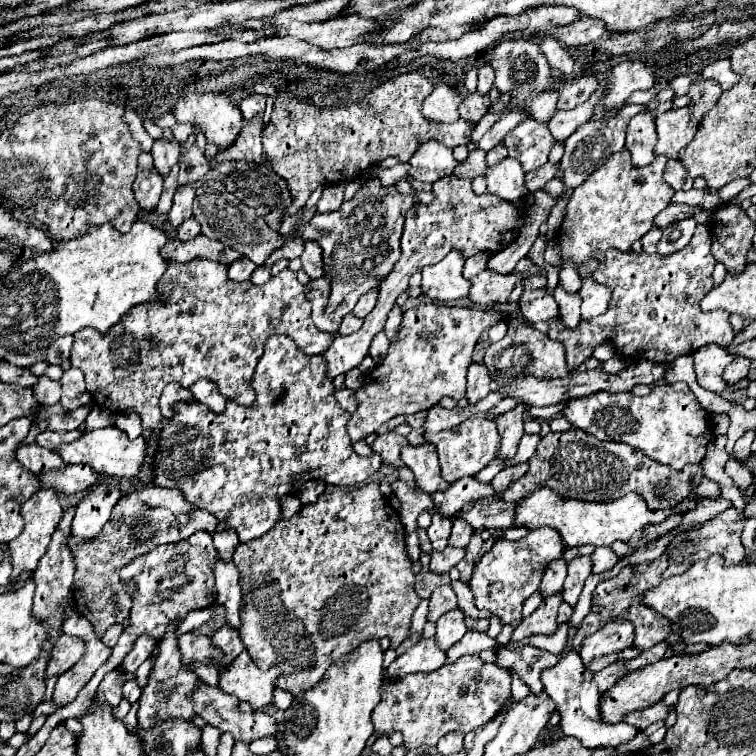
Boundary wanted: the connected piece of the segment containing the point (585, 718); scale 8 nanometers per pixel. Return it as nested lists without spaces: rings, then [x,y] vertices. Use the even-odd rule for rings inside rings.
[[[568,652],[564,654],[558,664],[550,670],[542,672],[542,684],[544,690],[548,692],[548,696],[556,702],[558,712],[562,716],[560,720],[560,728],[566,736],[574,736],[578,738],[586,748],[616,748],[620,744],[630,742],[636,734],[638,728],[624,724],[624,722],[616,722],[616,724],[608,724],[602,720],[600,716],[600,690],[596,684],[592,684],[592,672],[584,666],[584,662],[580,660],[580,656],[576,652]]]

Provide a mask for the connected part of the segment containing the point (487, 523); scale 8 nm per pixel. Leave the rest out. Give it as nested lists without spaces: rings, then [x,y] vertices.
[[[482,498],[474,504],[470,512],[460,511],[453,517],[466,520],[474,530],[480,530],[480,528],[504,530],[512,526],[514,510],[516,510],[516,504],[512,502],[504,502],[500,498]]]

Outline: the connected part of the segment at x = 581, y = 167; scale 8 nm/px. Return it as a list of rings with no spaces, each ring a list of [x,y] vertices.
[[[626,104],[620,108],[618,116],[604,122],[604,120],[590,120],[586,124],[582,124],[566,142],[564,142],[564,158],[560,162],[560,168],[564,172],[562,182],[566,184],[566,188],[576,188],[578,184],[582,184],[590,174],[594,174],[604,160],[608,160],[608,156],[612,156],[614,152],[624,148],[624,140],[626,140],[626,128],[630,118],[634,118],[638,112],[642,112],[646,106],[636,106],[636,104]]]

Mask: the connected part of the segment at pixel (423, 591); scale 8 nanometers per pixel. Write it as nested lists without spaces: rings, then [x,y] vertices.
[[[421,552],[419,561],[422,563],[422,572],[416,574],[416,586],[414,588],[416,588],[416,594],[420,598],[430,598],[432,592],[434,592],[434,588],[452,582],[450,576],[446,576],[446,574],[434,574],[434,572],[430,572],[430,556],[425,552]]]

